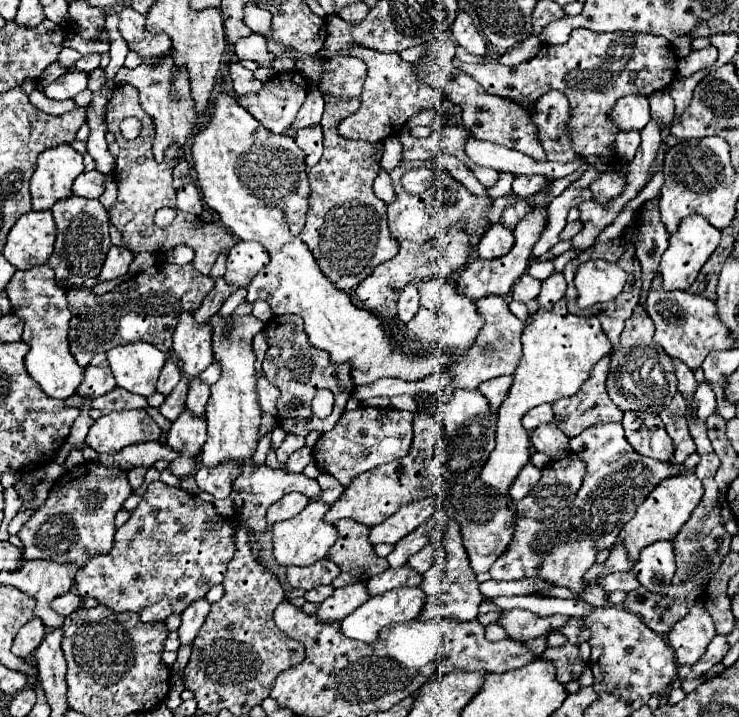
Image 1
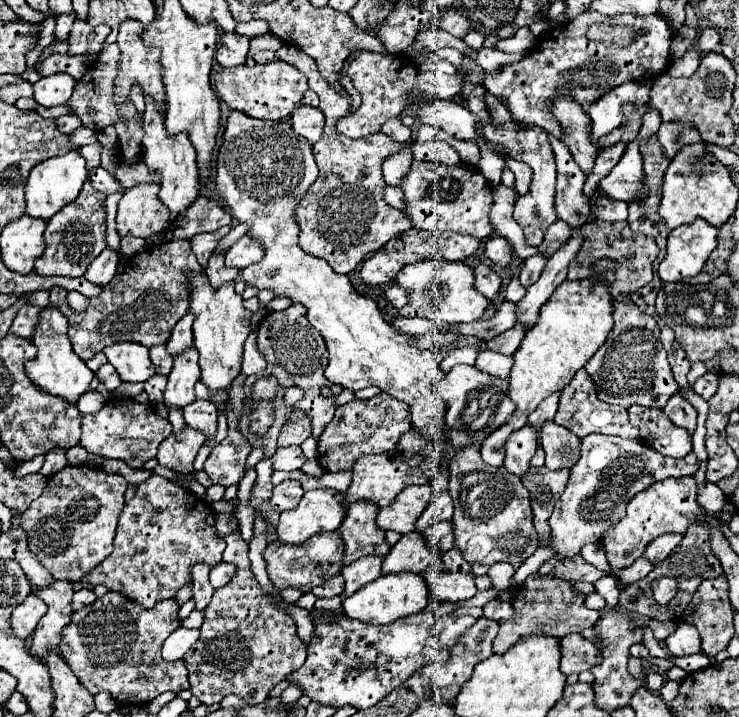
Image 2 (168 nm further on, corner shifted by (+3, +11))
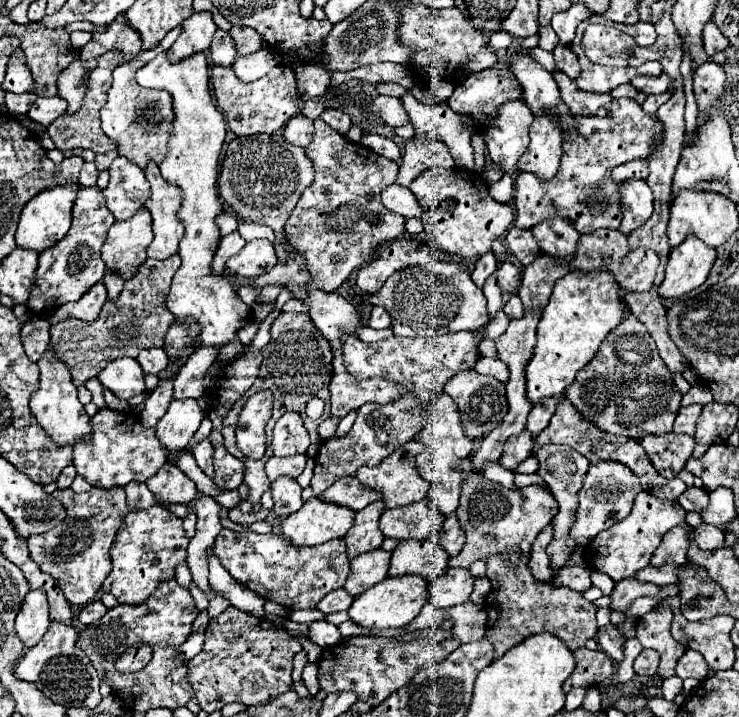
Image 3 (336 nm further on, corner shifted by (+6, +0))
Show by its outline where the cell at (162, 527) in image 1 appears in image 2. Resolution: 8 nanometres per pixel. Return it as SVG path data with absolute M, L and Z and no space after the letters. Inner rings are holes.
M151 476L137 486L135 496L123 506L115 550L87 574L87 582L93 586L105 584L109 590L139 602L143 608L153 608L157 602L173 598L191 580L193 564L205 562L215 566L221 562L225 540L215 538L213 522L215 512L209 502L175 482Z

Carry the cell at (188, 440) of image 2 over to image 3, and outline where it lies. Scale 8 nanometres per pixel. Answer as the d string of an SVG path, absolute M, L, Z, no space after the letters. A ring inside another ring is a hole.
M166 463L146 481L148 489L158 495L158 501L188 503L196 495L196 483L186 477L174 463Z

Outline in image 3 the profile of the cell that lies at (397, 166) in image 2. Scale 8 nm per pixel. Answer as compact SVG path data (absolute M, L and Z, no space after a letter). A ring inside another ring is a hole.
M398 183L388 185L382 191L382 203L388 211L394 211L404 217L418 217L422 211L418 211L418 201L414 199L414 193L408 187L402 187Z

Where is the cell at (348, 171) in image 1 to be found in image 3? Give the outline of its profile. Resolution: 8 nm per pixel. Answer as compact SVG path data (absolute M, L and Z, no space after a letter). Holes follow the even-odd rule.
M320 117L314 121L316 135L306 147L314 163L314 181L308 185L286 223L286 239L306 255L314 287L336 291L356 267L372 259L372 253L388 241L404 235L404 217L382 207L380 191L396 181L398 163L360 143L348 141Z

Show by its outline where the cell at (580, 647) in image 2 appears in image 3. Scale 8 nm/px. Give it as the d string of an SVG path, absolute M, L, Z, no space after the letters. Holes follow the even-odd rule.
M586 647L574 651L576 667L564 681L564 691L574 687L598 687L612 675L612 659L604 651L590 651Z

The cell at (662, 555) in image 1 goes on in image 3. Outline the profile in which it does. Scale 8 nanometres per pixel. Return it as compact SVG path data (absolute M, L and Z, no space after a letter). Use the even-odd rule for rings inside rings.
M674 527L664 535L662 543L658 545L658 551L654 551L652 555L650 565L654 567L666 565L666 563L680 565L684 561L688 561L686 559L686 531L682 531L682 527Z

